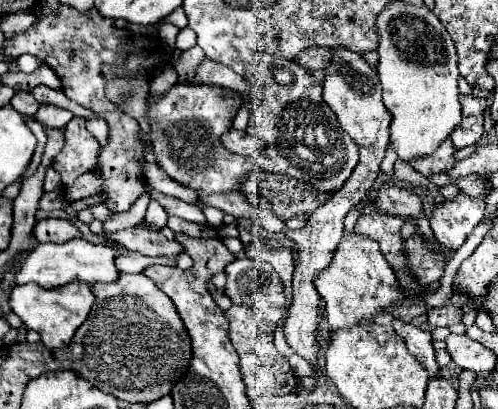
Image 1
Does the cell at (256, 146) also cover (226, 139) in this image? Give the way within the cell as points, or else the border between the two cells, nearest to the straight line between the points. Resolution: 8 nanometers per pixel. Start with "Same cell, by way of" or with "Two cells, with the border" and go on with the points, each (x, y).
Same cell, by way of (234, 145)

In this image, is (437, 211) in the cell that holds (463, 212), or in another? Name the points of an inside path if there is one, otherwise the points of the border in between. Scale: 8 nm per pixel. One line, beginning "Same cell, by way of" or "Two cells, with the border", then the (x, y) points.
Same cell, by way of (450, 216)

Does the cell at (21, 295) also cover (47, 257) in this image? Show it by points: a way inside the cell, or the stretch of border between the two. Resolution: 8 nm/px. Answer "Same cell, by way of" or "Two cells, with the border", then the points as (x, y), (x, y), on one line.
Two cells, with the border (17, 285), (36, 283), (39, 287), (46, 290), (59, 288), (64, 286), (64, 284), (75, 281), (90, 285)

